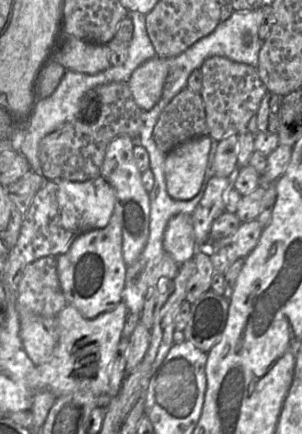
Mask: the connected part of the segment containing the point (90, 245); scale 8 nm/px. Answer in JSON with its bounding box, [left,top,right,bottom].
[56,213,127,319]

